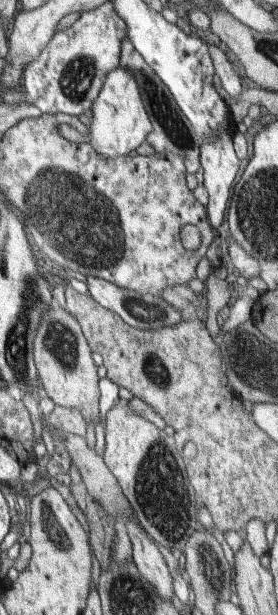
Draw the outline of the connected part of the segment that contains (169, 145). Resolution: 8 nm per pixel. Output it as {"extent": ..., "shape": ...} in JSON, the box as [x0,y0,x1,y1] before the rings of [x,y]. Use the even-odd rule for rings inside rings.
{"extent":[120,37,202,174],"shape":[[[126,37],[122,42],[120,65],[129,68],[138,83],[141,92],[142,104],[149,114],[149,120],[152,124],[152,132],[147,136],[146,142],[154,148],[155,151],[170,151],[180,156],[185,164],[187,172],[196,174],[200,170],[200,147],[202,140],[198,136],[194,127],[186,116],[182,115],[182,110],[175,102],[175,98],[170,94],[169,88],[158,78],[158,75],[152,70],[152,67],[135,50],[130,40]]]}

